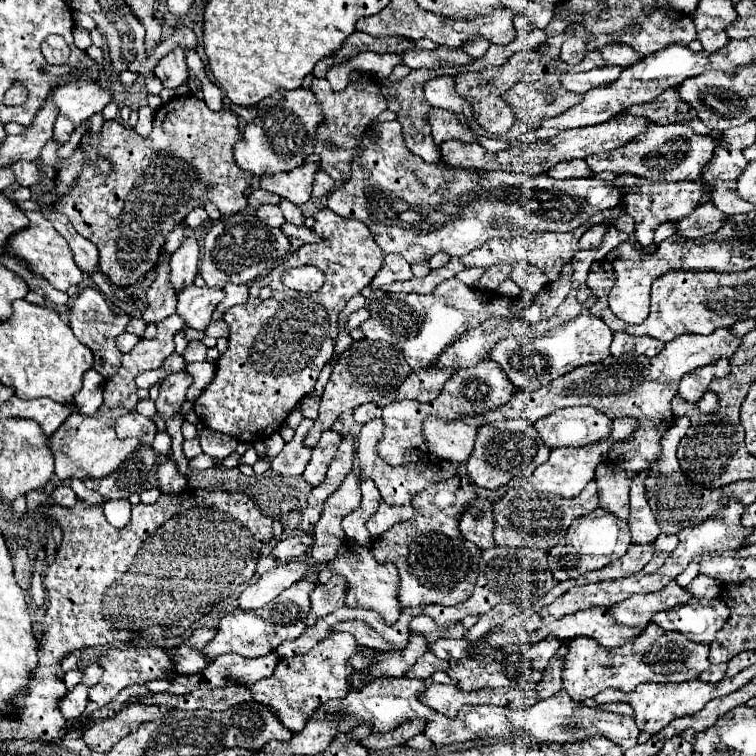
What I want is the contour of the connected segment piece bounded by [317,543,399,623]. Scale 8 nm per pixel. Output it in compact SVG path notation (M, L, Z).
M343 543L335 555L333 561L329 561L325 567L321 567L321 571L317 573L317 579L321 583L325 583L333 573L345 575L347 583L349 583L349 591L347 591L347 605L355 607L369 607L375 609L383 615L385 623L395 623L395 619L399 617L399 601L397 601L397 569L393 569L391 565L381 565L373 559L373 553L367 547L355 545L355 543Z

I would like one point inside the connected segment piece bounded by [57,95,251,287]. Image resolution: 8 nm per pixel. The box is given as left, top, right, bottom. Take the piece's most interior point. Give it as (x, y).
(158, 179)

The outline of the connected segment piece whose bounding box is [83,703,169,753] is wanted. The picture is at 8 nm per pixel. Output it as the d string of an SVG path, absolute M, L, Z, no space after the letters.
M139 703L135 707L127 707L113 719L103 719L103 721L93 723L93 727L89 727L89 731L85 731L83 741L95 753L109 753L111 747L119 739L133 733L141 723L161 719L167 711L169 711L167 707L143 705L143 703Z

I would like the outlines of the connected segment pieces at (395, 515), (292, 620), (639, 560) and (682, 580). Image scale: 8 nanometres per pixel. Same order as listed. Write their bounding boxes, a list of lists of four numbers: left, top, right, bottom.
[[367,503,415,539],[203,581,315,663],[565,543,655,587],[675,557,701,587]]

